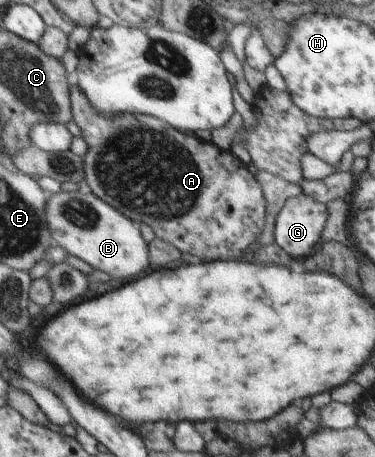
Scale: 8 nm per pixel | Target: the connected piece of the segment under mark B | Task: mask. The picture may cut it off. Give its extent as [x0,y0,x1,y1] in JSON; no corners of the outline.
[47,189,151,281]

